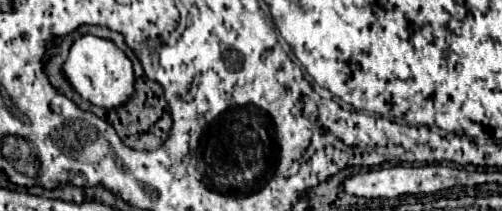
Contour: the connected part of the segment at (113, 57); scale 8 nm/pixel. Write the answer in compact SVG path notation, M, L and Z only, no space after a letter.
M83 36L73 42L69 50L69 60L65 62L65 74L73 88L89 102L103 108L117 108L131 96L133 88L133 66L131 60L109 40L95 36Z

